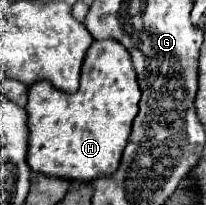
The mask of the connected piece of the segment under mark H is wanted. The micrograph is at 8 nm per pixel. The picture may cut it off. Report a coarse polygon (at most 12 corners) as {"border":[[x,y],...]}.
{"border":[[93,41],[81,87],[29,87],[31,171],[117,171],[141,91],[127,49]]}

